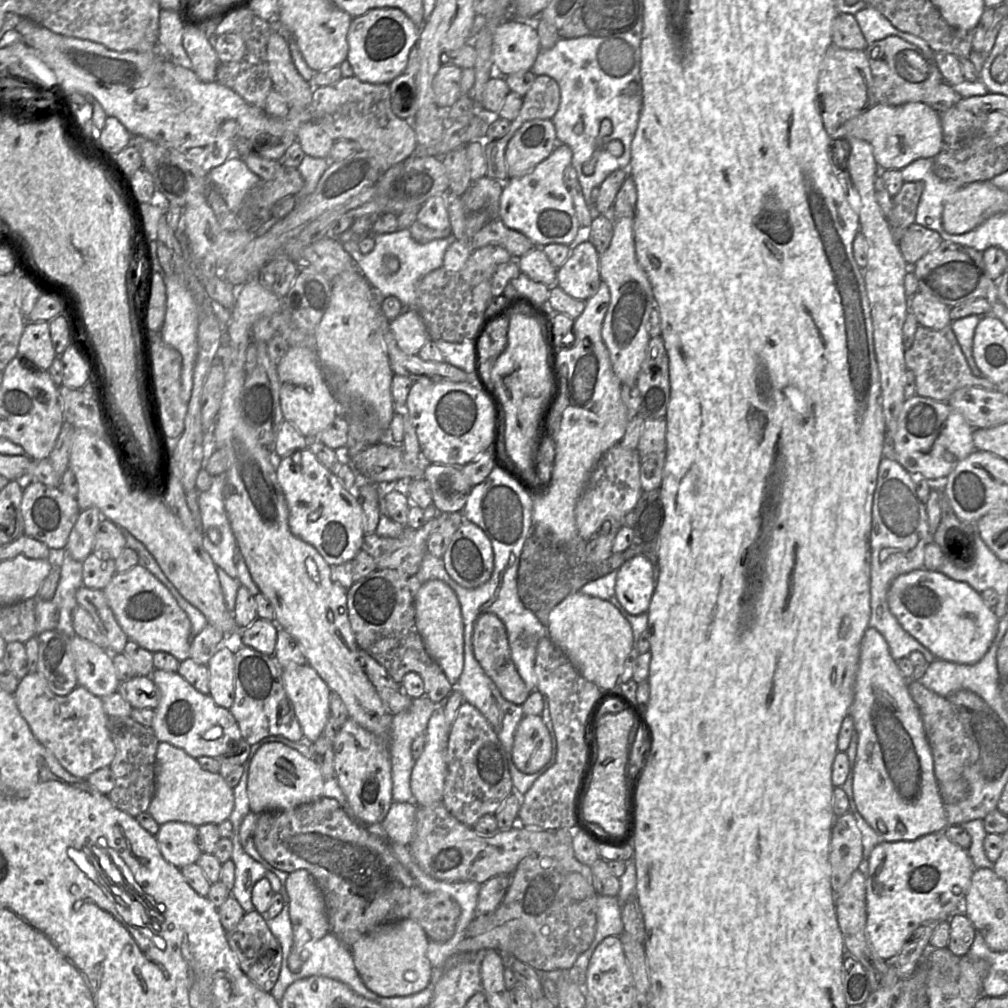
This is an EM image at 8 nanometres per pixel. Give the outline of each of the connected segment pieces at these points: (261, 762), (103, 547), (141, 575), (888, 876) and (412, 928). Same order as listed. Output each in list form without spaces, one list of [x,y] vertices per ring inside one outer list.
[[[281,743],[263,745],[255,754],[249,770],[247,794],[250,812],[290,810],[323,797],[325,779],[312,758]]]
[[[102,518],[96,532],[93,551],[102,560],[117,559],[126,547],[122,530],[113,522]]]
[[[136,565],[126,572],[116,573],[103,589],[103,593],[128,640],[136,642],[152,653],[160,651],[169,653],[180,662],[190,657],[190,646],[193,639],[190,620],[169,590],[146,568]]]
[[[944,831],[929,833],[913,841],[880,841],[869,855],[865,874],[866,932],[876,953],[883,959],[897,956],[919,926],[950,921],[956,914],[964,915],[965,898],[975,869],[968,850],[950,841]]]
[[[404,919],[371,930],[354,943],[351,953],[355,967],[369,990],[382,997],[402,997],[421,992],[430,982],[432,966],[427,958],[428,941],[419,924]]]

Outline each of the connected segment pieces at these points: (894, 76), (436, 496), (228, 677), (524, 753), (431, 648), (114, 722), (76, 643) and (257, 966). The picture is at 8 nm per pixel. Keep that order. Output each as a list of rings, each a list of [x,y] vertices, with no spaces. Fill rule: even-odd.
[[[888,36],[868,44],[864,53],[869,62],[873,93],[878,103],[898,106],[908,102],[924,102],[940,83],[945,82],[935,57],[928,57],[917,46],[897,36]]]
[[[427,464],[422,477],[430,485],[432,500],[439,512],[462,512],[473,485],[469,484],[461,470],[462,466]]]
[[[228,646],[221,647],[209,660],[209,689],[220,707],[230,709],[235,698],[234,653]]]
[[[524,715],[515,733],[512,759],[519,771],[532,774],[550,760],[551,737],[540,715]]]
[[[437,579],[424,582],[414,596],[415,623],[425,650],[440,666],[452,686],[462,673],[464,665],[463,621],[458,598],[453,589]]]
[[[109,716],[107,721],[116,754],[110,764],[115,778],[115,785],[107,795],[112,803],[129,815],[137,815],[148,811],[156,790],[156,753],[159,740],[152,727],[136,722],[131,716]]]
[[[78,635],[70,638],[78,686],[85,687],[90,693],[100,698],[117,692],[121,681],[113,664],[113,655]]]
[[[256,910],[245,913],[238,925],[227,932],[227,940],[244,974],[261,990],[271,992],[279,978],[282,951],[264,916]]]

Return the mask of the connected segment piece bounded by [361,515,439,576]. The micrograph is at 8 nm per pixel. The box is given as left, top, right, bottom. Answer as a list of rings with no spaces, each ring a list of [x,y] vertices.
[[[438,515],[420,528],[405,526],[398,537],[382,537],[375,533],[365,534],[361,550],[375,561],[377,569],[397,569],[409,576],[414,575],[427,552],[430,534],[439,525]]]

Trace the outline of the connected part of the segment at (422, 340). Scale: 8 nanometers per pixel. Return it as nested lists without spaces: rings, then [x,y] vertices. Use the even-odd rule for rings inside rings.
[[[415,309],[390,321],[390,329],[398,347],[408,355],[417,355],[430,340],[425,323]]]

